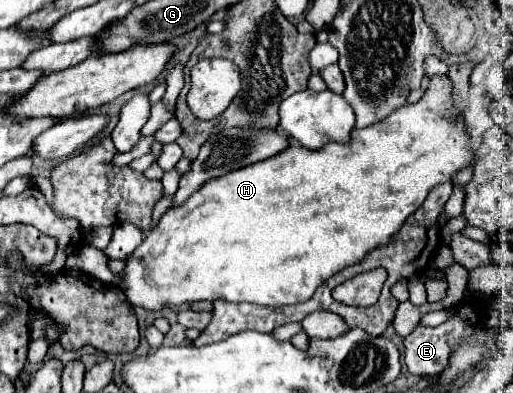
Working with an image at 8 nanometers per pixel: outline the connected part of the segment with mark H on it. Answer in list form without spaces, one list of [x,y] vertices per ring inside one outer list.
[[[434,77],[418,103],[396,109],[392,117],[368,129],[354,129],[350,145],[332,143],[318,151],[292,145],[268,161],[210,179],[180,207],[170,207],[136,247],[136,253],[128,255],[118,285],[126,295],[126,303],[160,311],[168,305],[180,307],[204,299],[256,303],[264,307],[308,301],[328,277],[356,263],[368,249],[384,245],[424,203],[424,197],[434,185],[452,179],[468,163],[474,165],[476,159],[468,125],[446,119],[446,113],[464,117],[452,109],[452,83],[448,77]]]

